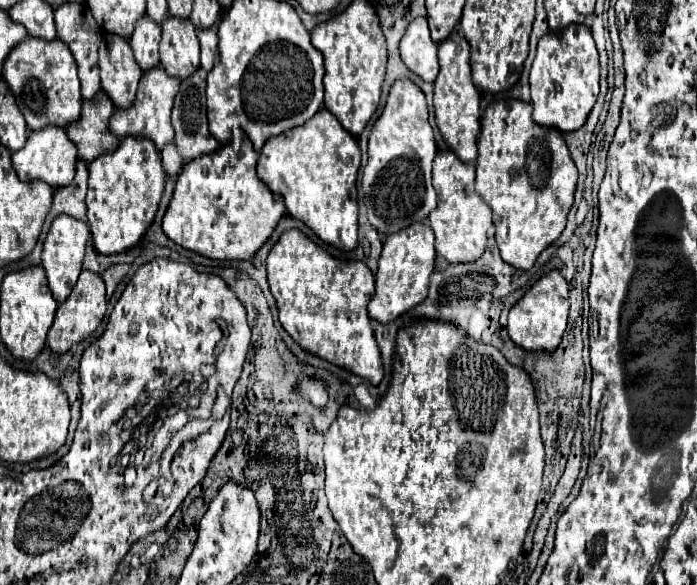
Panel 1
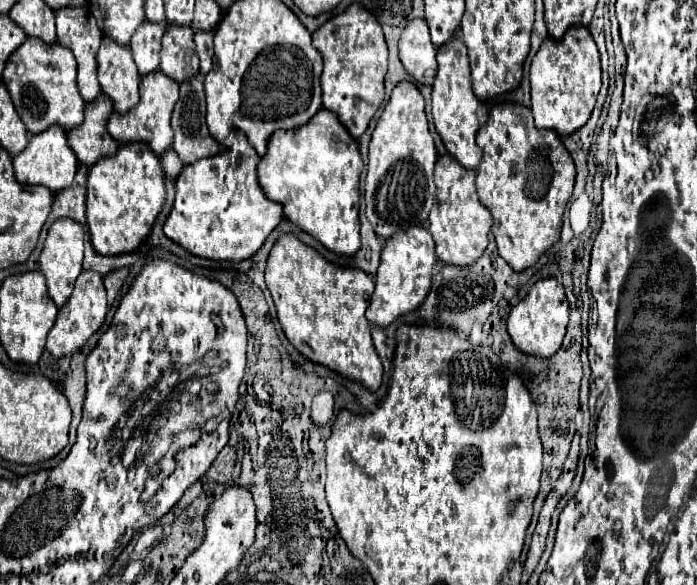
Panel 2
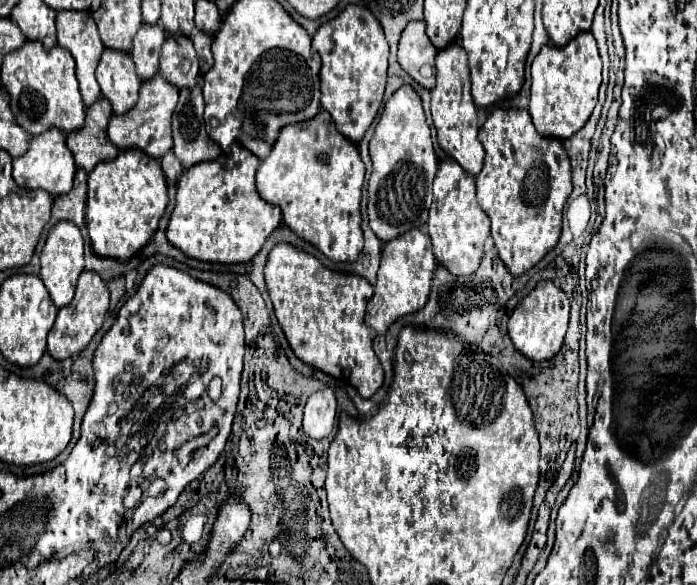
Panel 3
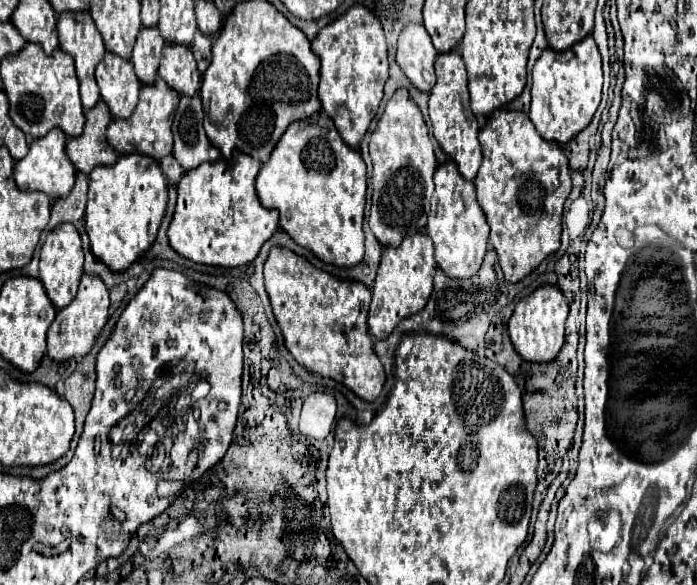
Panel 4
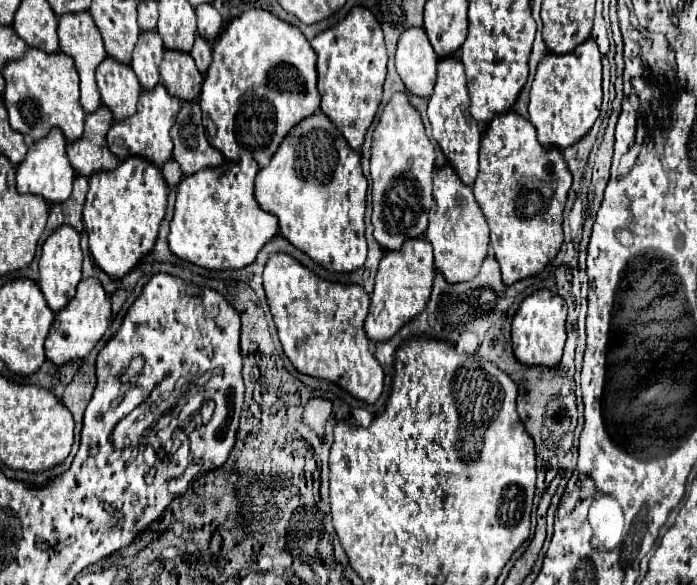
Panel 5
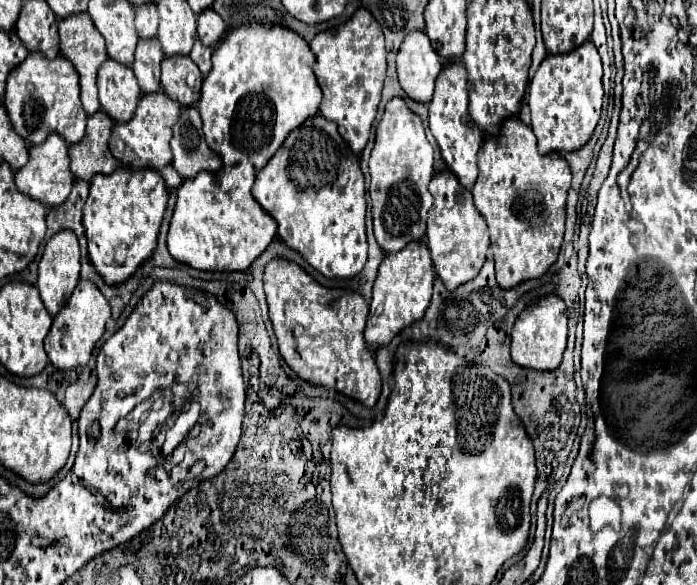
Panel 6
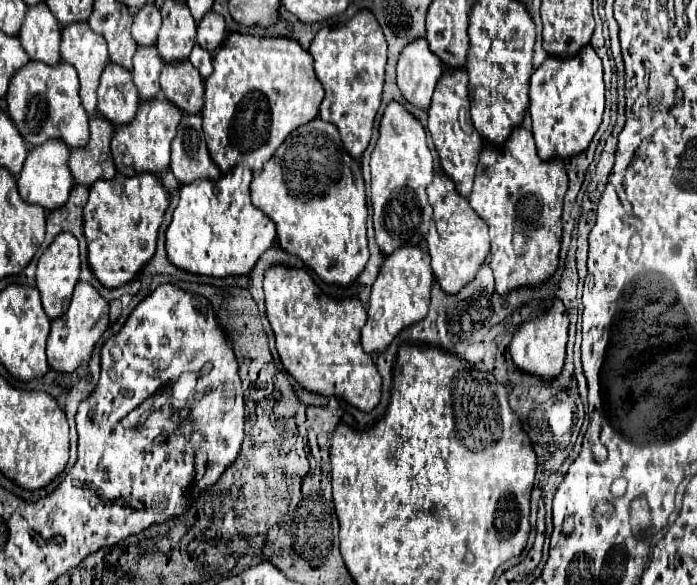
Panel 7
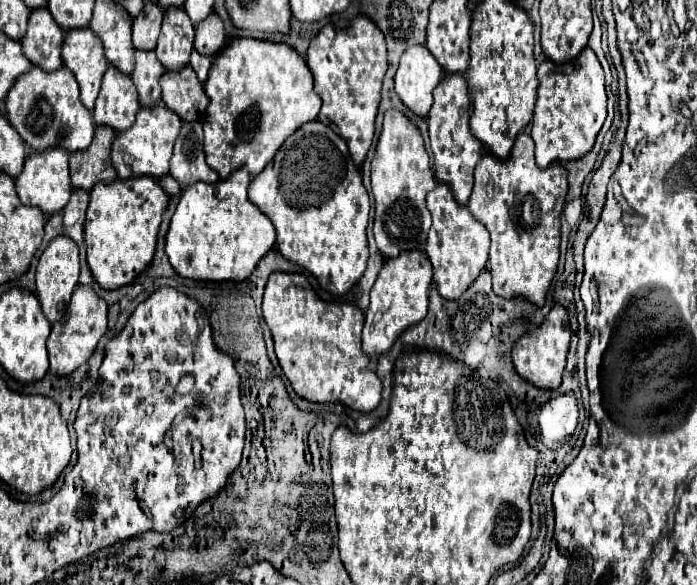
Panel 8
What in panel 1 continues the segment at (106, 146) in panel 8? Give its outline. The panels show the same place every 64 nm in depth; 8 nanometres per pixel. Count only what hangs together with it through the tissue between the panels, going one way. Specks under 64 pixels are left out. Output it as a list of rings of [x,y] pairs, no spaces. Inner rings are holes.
[[[100,90],[94,98],[82,102],[80,120],[66,126],[70,140],[78,148],[80,160],[92,162],[94,158],[98,158],[98,154],[118,148],[120,138],[114,136],[108,128],[112,112],[114,112],[114,102],[108,98],[104,90]]]

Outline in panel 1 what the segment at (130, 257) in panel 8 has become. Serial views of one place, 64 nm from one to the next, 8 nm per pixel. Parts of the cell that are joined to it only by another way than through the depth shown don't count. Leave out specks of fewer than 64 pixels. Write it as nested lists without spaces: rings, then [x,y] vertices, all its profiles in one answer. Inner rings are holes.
[[[126,136],[114,152],[104,152],[88,164],[88,226],[94,248],[100,254],[118,254],[138,244],[146,228],[152,224],[158,202],[164,192],[166,172],[160,162],[160,152],[150,138]]]

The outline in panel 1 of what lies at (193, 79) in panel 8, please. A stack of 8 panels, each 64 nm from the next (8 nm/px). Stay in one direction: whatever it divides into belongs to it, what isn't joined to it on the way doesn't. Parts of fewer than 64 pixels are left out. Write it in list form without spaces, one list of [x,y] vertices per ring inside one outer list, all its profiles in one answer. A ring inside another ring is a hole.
[[[168,16],[162,22],[160,40],[160,64],[176,78],[194,74],[200,66],[200,42],[196,38],[194,24],[188,18]]]

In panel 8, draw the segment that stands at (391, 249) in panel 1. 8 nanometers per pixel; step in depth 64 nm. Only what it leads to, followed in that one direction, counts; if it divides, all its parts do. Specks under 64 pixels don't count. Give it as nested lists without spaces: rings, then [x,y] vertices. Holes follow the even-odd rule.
[[[404,250],[396,258],[388,258],[370,290],[370,306],[362,330],[362,350],[368,356],[390,350],[402,330],[418,324],[428,314],[428,292],[432,284],[432,264],[422,250]]]

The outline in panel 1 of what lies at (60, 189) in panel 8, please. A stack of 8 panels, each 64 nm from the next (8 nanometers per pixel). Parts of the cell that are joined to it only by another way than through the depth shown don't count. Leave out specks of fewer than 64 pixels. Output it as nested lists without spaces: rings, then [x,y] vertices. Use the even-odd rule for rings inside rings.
[[[46,126],[42,130],[32,132],[26,140],[26,146],[12,154],[12,164],[20,180],[44,180],[52,188],[66,186],[72,182],[76,162],[78,162],[78,150],[74,142],[70,142],[66,130],[60,126]]]

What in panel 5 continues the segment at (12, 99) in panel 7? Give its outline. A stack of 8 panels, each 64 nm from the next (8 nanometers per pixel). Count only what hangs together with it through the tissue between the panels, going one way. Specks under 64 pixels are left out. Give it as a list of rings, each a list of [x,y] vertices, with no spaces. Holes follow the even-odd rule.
[[[28,48],[22,58],[6,62],[2,76],[6,80],[4,104],[14,130],[34,140],[44,138],[54,126],[64,132],[68,142],[82,136],[86,112],[80,106],[78,72],[68,54],[46,54],[40,48]]]

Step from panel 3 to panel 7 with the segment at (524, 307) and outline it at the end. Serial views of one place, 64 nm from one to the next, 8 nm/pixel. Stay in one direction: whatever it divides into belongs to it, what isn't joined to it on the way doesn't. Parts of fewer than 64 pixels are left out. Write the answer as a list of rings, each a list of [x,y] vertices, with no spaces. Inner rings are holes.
[[[556,298],[554,306],[550,310],[546,310],[540,318],[528,320],[516,328],[508,350],[510,350],[514,364],[520,370],[524,370],[528,374],[536,374],[540,378],[556,378],[564,364],[566,342],[568,342],[568,316],[566,316],[566,308],[564,308],[562,300]]]

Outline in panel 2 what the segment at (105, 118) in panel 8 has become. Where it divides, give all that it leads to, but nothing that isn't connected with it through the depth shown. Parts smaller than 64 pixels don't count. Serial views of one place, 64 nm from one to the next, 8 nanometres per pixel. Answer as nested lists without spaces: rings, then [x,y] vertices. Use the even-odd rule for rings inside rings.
[[[102,38],[98,50],[98,82],[102,92],[114,102],[116,112],[126,112],[138,104],[140,78],[132,50],[112,38]]]

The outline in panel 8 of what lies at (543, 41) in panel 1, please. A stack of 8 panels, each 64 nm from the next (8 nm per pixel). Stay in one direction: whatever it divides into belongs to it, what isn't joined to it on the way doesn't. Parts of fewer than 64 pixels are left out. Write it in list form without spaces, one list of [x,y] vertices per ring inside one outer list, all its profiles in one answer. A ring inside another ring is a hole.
[[[584,48],[578,58],[566,64],[544,60],[538,66],[538,92],[532,118],[532,140],[536,144],[536,162],[546,168],[550,162],[582,158],[594,146],[606,118],[604,70],[590,48]]]

